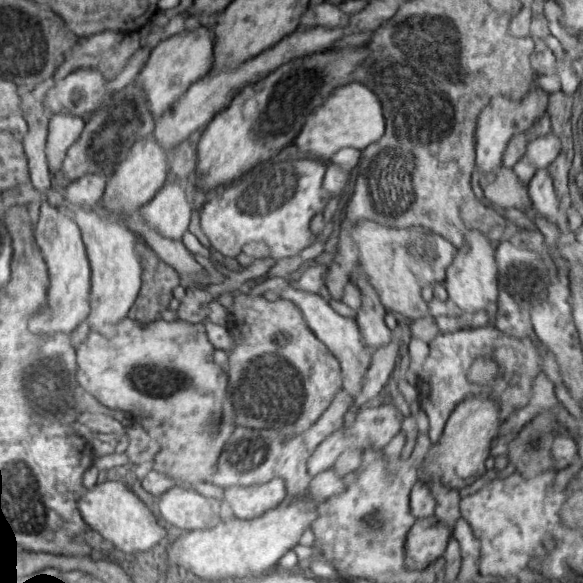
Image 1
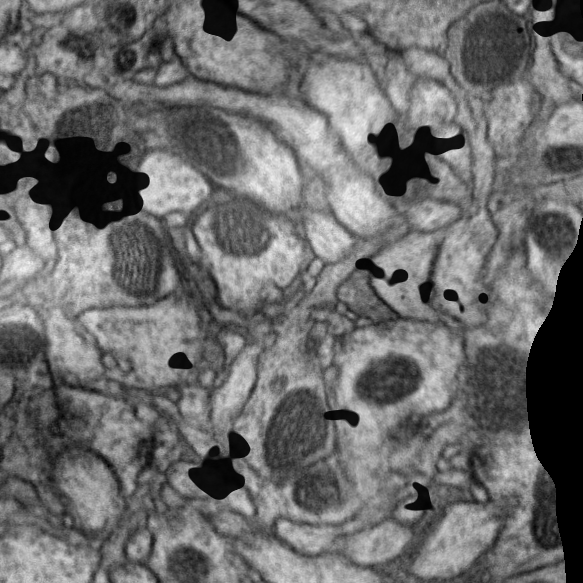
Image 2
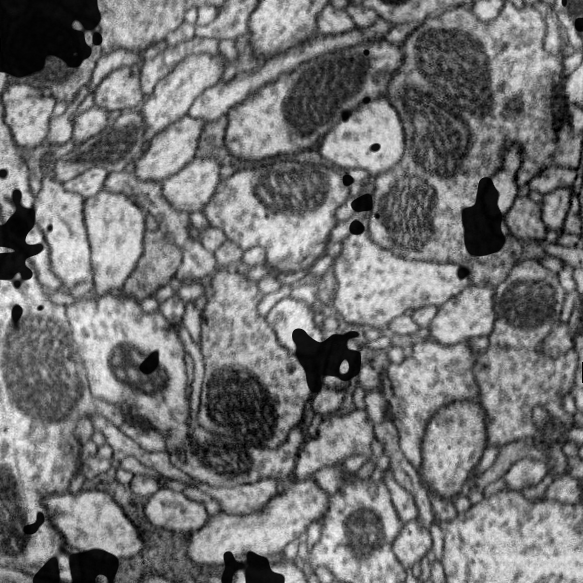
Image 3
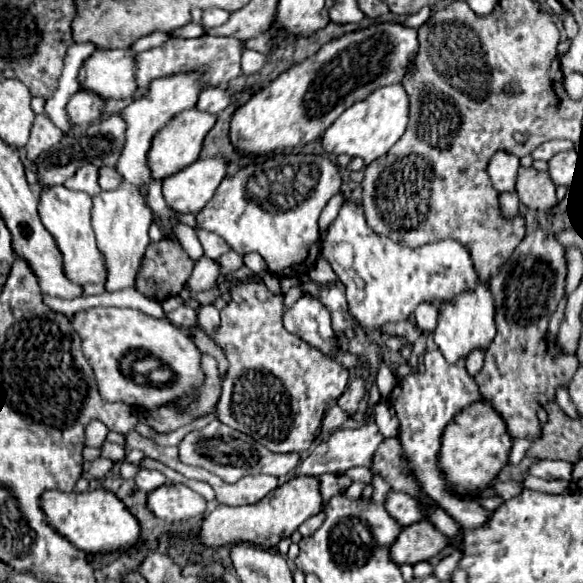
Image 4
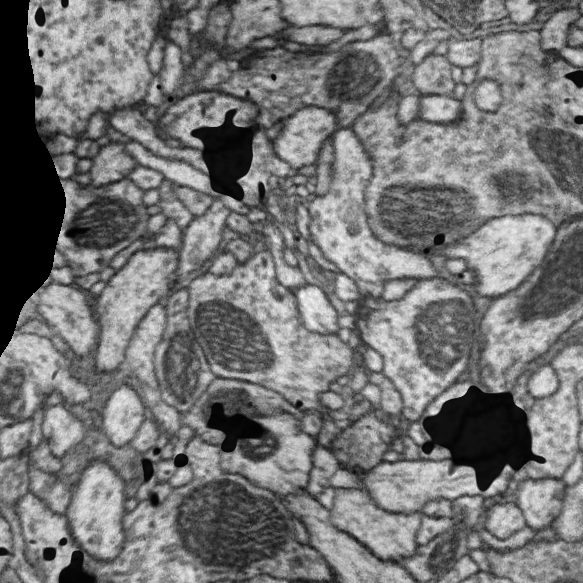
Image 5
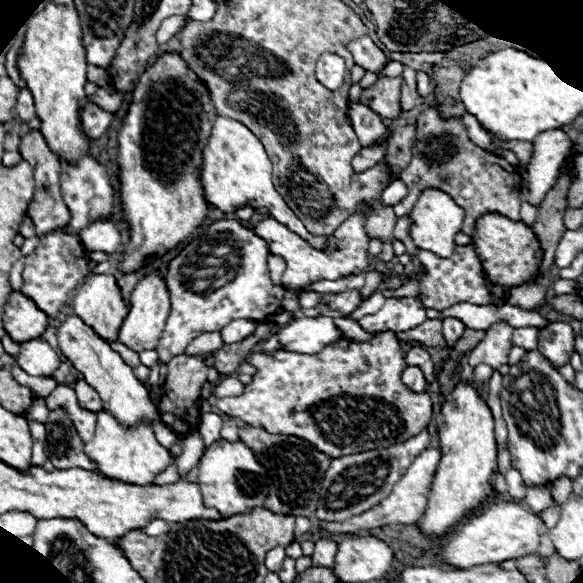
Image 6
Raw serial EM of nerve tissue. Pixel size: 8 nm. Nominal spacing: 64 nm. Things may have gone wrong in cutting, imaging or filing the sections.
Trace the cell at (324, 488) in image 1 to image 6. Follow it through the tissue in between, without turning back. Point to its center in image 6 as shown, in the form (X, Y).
(482, 372)

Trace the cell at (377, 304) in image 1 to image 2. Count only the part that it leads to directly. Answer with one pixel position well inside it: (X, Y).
(193, 399)

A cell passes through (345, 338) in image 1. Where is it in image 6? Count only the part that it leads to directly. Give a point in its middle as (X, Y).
(308, 334)

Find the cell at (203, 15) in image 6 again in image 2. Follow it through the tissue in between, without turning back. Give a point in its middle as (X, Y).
(47, 84)

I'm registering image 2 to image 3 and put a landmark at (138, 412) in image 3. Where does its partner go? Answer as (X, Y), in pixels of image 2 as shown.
(399, 421)

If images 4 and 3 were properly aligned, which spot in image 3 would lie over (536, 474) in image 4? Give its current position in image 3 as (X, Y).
(509, 477)

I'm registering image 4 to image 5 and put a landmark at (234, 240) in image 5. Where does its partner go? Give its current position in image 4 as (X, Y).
(349, 417)

